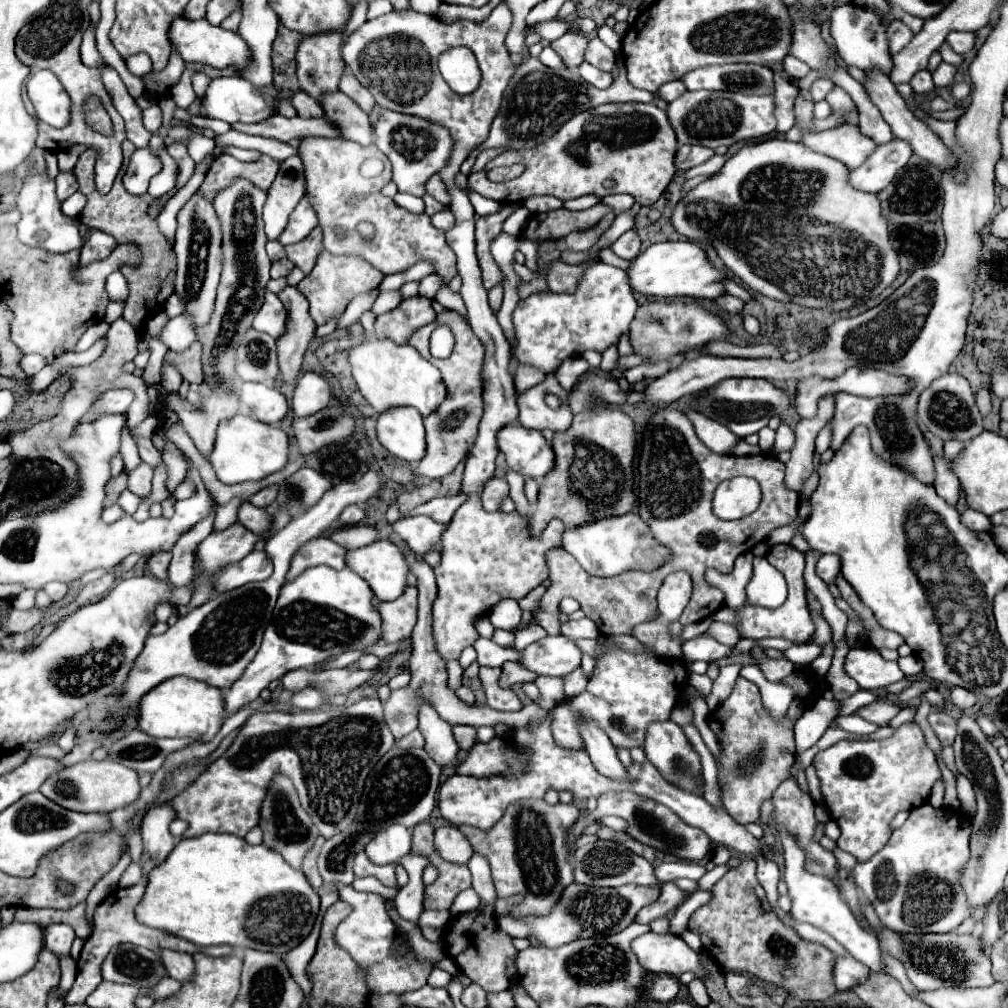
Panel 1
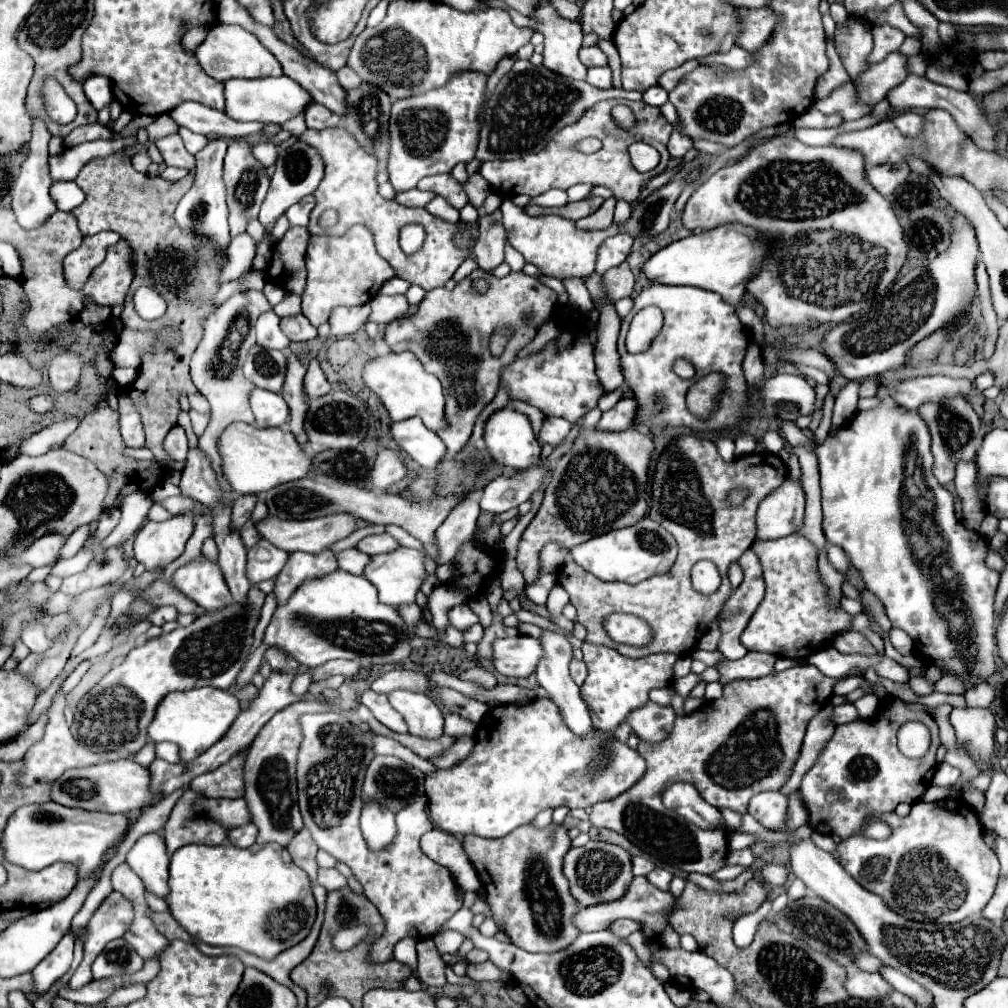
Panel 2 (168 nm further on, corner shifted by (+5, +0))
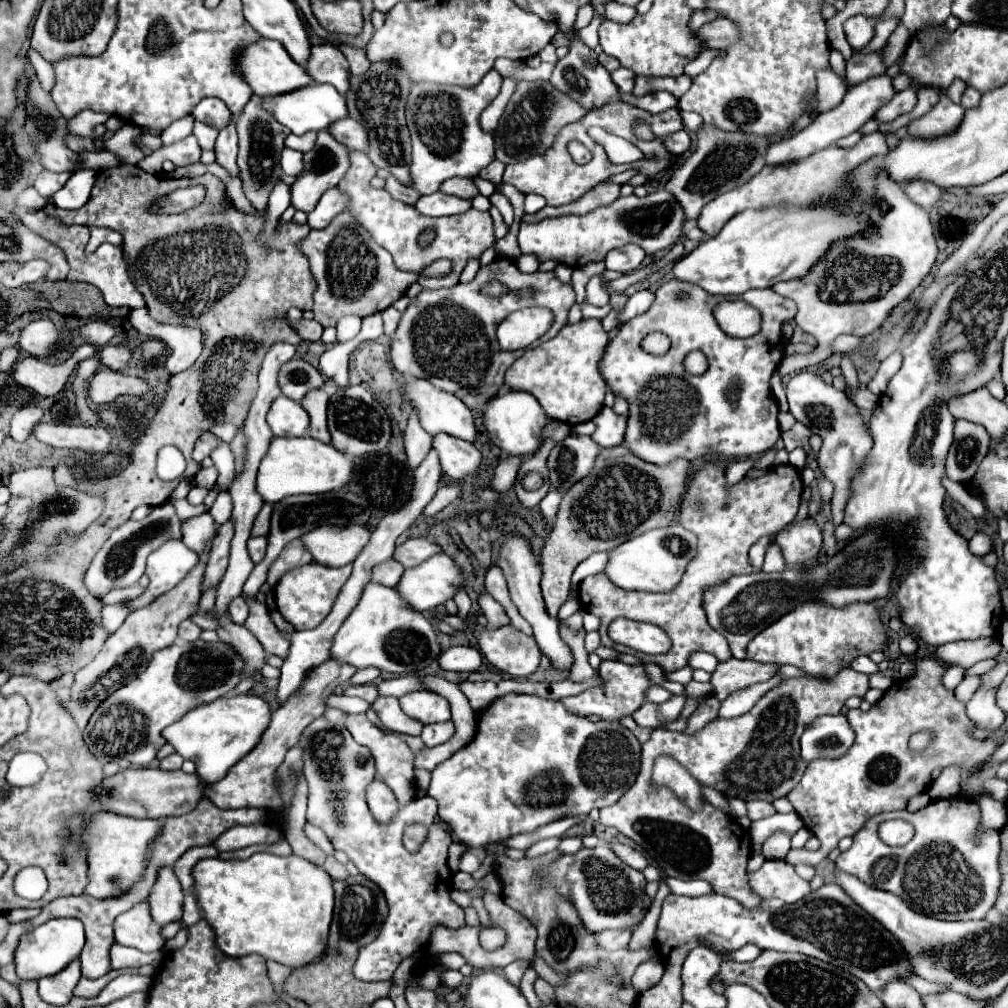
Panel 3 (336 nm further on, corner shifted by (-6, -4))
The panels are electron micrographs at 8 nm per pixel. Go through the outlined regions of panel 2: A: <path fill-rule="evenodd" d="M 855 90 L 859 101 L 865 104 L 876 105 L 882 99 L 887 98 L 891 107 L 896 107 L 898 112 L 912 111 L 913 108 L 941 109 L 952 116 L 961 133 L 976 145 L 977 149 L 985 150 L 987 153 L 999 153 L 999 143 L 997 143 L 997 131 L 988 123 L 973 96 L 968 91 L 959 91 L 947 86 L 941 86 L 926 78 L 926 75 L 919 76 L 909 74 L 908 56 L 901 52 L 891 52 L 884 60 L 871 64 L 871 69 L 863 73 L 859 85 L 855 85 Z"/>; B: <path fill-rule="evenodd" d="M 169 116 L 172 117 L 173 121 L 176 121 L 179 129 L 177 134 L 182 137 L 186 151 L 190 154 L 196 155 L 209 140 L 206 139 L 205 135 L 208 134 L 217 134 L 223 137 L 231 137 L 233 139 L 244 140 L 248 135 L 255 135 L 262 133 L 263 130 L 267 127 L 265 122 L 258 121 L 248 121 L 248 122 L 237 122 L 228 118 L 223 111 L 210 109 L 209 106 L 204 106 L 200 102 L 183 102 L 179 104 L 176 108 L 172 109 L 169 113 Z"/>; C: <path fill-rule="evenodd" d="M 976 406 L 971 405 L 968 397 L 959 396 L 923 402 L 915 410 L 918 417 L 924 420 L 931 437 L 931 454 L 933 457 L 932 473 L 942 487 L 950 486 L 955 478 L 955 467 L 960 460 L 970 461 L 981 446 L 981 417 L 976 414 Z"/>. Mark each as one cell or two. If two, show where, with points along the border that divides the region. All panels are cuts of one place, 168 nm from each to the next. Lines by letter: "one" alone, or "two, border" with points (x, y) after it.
A: two, border (909, 75), (896, 85), (886, 95), (887, 97)
B: two, border (179, 127), (184, 126), (195, 133), (204, 135)
C: one

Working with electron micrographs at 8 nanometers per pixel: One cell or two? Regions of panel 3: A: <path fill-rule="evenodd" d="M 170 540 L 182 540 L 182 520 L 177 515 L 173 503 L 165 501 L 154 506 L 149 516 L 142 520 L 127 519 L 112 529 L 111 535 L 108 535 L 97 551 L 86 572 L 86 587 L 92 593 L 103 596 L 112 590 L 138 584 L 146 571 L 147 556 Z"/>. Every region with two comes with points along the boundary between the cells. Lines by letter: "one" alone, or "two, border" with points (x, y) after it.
A: one

